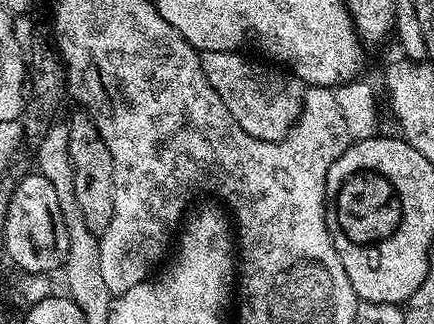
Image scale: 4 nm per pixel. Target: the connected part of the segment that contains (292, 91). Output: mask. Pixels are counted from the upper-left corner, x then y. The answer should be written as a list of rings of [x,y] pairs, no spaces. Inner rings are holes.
[[[243,51],[200,52],[202,70],[230,110],[230,114],[250,134],[259,140],[281,140],[300,117],[306,85],[303,80],[280,66],[259,59],[247,60]],[[264,63],[264,64],[259,64]]]

